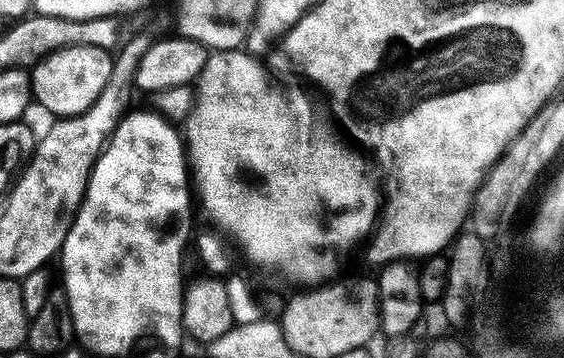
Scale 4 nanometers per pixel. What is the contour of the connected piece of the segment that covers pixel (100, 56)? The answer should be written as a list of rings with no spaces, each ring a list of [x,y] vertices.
[[[76,44],[70,48],[61,48],[57,52],[51,53],[44,60],[33,65],[31,69],[31,96],[37,100],[49,112],[54,112],[54,117],[64,118],[66,116],[78,116],[80,112],[85,112],[99,98],[101,91],[107,86],[111,78],[114,57],[106,49],[95,46],[83,46]]]

